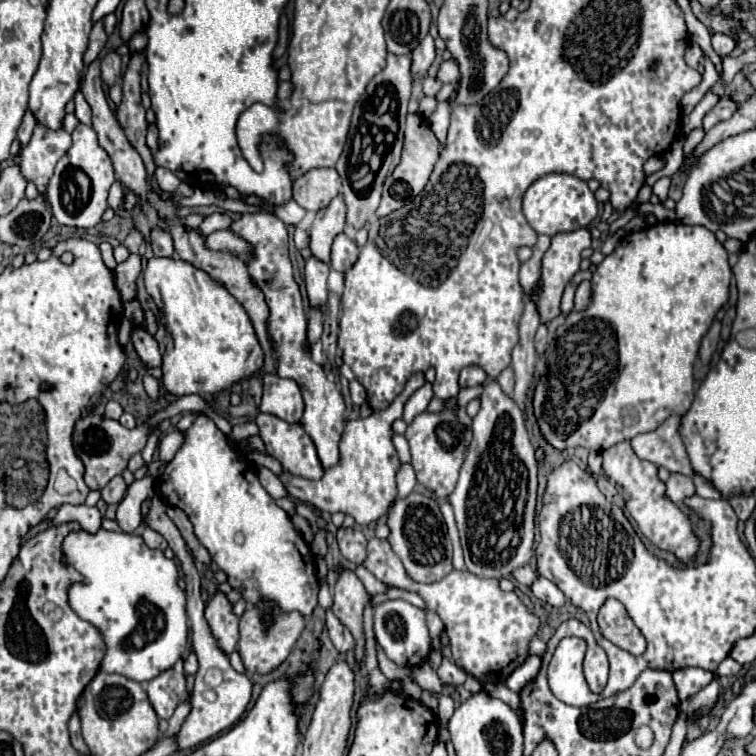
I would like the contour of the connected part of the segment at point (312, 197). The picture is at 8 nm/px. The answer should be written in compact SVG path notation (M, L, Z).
M316 168L294 180L294 200L304 208L318 212L340 192L340 178L334 168Z

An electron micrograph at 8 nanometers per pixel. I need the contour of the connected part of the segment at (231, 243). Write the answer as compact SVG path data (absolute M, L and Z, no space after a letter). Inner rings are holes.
M230 230L212 232L206 238L206 246L222 246L222 250L232 252L232 254L248 254L248 244L242 238L234 236Z

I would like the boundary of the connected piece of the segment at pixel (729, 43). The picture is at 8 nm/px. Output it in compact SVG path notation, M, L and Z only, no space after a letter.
M714 34L712 36L712 48L718 56L728 56L736 48L736 42L728 34Z

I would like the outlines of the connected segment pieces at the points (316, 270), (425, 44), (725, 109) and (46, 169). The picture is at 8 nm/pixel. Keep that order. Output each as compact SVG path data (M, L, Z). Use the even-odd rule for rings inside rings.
M310 256L306 260L306 270L304 270L304 278L306 278L306 292L308 292L308 300L312 306L324 306L328 292L326 292L326 280L328 280L328 264L324 264L322 260Z
M428 34L420 40L420 46L416 46L416 50L412 52L412 74L416 76L426 76L430 64L434 62L436 56L436 46L434 46L434 38Z
M720 98L720 102L704 116L704 122L702 122L702 128L704 128L704 132L708 132L712 126L716 126L718 122L722 122L722 120L726 120L726 118L730 118L732 114L734 114L734 110L736 110L738 106L732 102L732 100L726 100L726 98Z
M36 124L30 142L20 152L20 170L26 180L32 180L40 192L44 192L56 162L68 152L72 138L64 130L52 130L44 124Z

